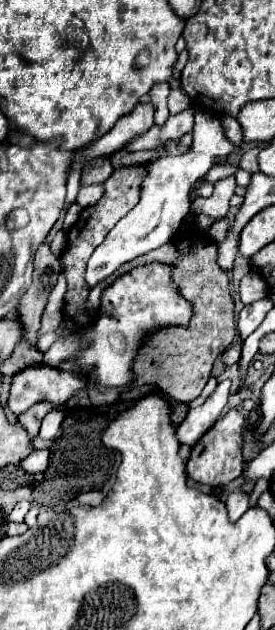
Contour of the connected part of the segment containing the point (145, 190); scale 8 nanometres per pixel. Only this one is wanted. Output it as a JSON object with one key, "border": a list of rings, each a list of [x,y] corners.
{"border":[[[197,110],[195,112],[195,126],[193,126],[193,142],[185,154],[177,156],[161,156],[153,164],[149,164],[149,174],[145,176],[141,184],[141,202],[121,220],[115,224],[115,228],[109,232],[107,240],[103,240],[93,256],[87,262],[85,270],[85,282],[89,288],[97,286],[105,278],[109,278],[117,268],[123,264],[135,260],[141,254],[147,254],[163,244],[169,244],[183,220],[183,216],[191,210],[191,204],[187,200],[187,192],[191,186],[201,180],[207,170],[219,160],[229,158],[235,154],[237,146],[231,144],[223,132],[223,124],[217,116],[211,116],[211,112]]]}

